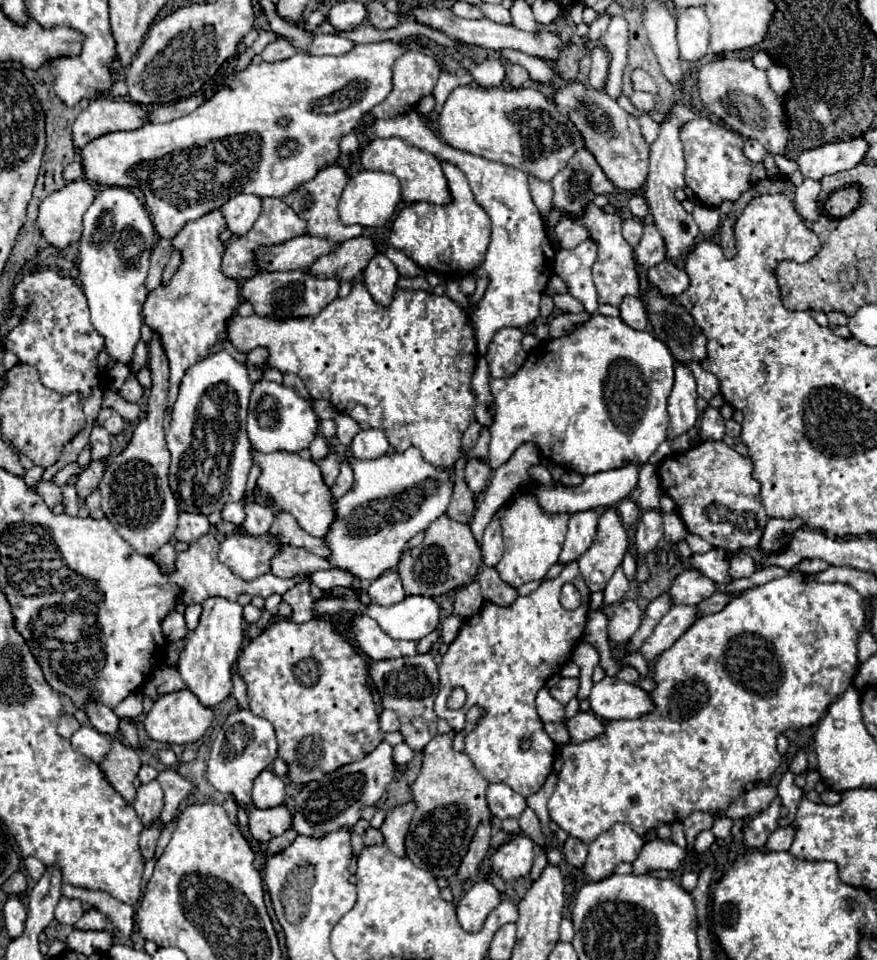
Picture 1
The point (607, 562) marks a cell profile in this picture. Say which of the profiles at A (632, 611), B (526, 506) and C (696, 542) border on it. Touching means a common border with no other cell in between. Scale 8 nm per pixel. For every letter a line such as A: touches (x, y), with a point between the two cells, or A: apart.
A: apart
B: apart
C: apart

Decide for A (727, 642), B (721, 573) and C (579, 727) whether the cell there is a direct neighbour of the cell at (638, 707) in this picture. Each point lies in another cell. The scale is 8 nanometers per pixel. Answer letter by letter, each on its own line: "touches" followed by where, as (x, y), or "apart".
A: touches (639, 717)
B: apart
C: touches (597, 715)

